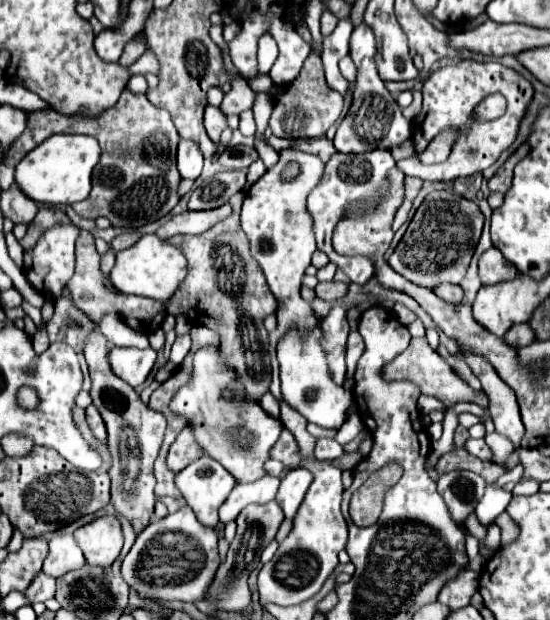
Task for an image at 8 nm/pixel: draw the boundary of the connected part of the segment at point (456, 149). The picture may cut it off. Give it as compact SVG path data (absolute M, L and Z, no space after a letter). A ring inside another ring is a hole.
M463 59L457 65L447 65L429 75L423 83L423 121L419 121L421 133L413 133L417 143L417 153L423 153L427 145L445 129L457 131L457 139L451 147L451 155L445 163L439 165L423 165L417 157L397 161L397 167L411 177L419 177L423 181L453 181L457 177L469 177L473 173L481 173L491 167L499 155L513 145L519 135L519 125L527 113L529 103L533 101L533 85L519 75L515 69L509 69L501 63L479 63L473 59ZM493 93L501 93L507 99L507 111L493 121L479 121L475 117L475 107Z

